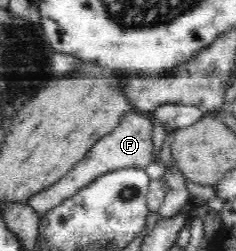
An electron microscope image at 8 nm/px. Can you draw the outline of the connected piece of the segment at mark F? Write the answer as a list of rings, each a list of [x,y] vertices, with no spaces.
[[[138,111],[129,112],[120,119],[116,128],[113,128],[104,138],[100,138],[94,146],[88,150],[88,153],[75,165],[74,169],[48,187],[42,194],[35,195],[28,203],[36,210],[36,213],[42,215],[54,206],[60,206],[60,203],[73,197],[78,191],[90,185],[101,175],[108,174],[114,170],[124,169],[145,169],[152,161],[154,155],[154,145],[152,144],[152,134],[154,133],[153,119],[144,113]]]

